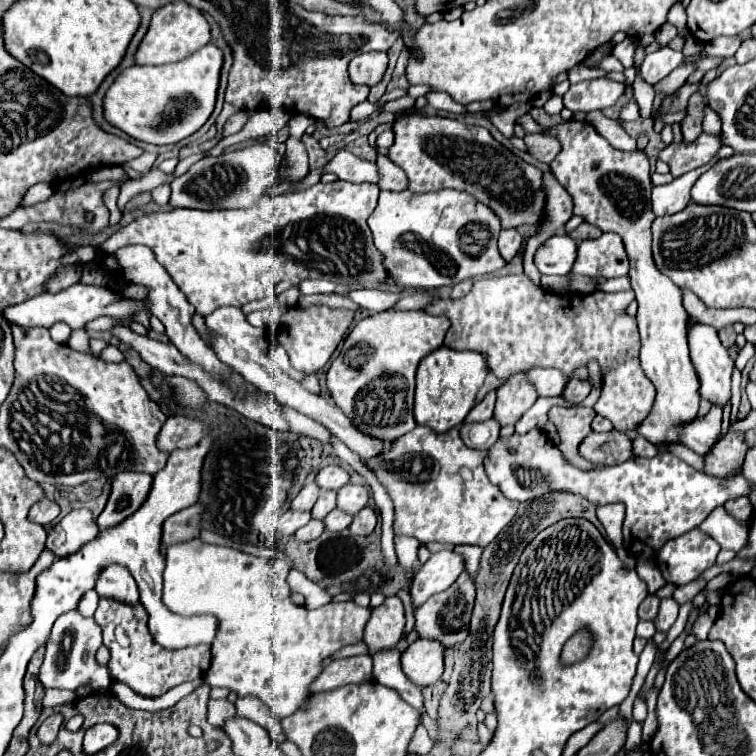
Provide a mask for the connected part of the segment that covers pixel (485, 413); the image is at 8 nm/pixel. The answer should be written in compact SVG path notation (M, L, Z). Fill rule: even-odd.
M489 391L489 393L485 395L485 399L483 399L475 409L471 409L471 413L467 415L465 423L481 423L481 421L491 419L491 417L493 417L495 399L497 399L497 397L495 397L495 391Z

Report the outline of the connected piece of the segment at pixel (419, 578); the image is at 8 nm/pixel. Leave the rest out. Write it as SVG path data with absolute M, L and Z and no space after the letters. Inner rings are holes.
M439 551L429 557L429 561L415 573L411 583L411 599L413 605L423 605L435 593L445 591L455 583L455 579L465 571L465 561L455 551Z

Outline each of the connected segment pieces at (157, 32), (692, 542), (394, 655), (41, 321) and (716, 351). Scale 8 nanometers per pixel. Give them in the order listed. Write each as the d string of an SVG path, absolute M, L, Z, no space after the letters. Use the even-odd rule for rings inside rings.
M171 3L153 13L151 27L137 49L135 61L139 65L165 65L171 61L181 61L191 53L195 53L197 49L205 47L209 41L211 41L211 27L203 17L203 13L187 3Z
M701 529L689 531L677 539L671 539L659 551L657 565L667 583L681 587L695 581L705 569L715 565L719 543Z
M389 649L383 653L377 653L373 659L373 675L375 681L395 689L405 703L415 707L417 711L423 709L423 695L421 689L407 679L407 675L401 669L401 655L397 649Z
M75 283L59 293L43 293L37 297L31 297L23 303L11 305L3 309L3 317L9 325L19 325L19 327L45 327L49 329L53 323L63 321L67 323L71 329L85 329L85 325L101 315L111 315L111 317L119 317L123 321L127 321L127 317L121 315L131 315L131 311L135 311L135 307L147 307L145 301L129 301L123 299L121 295L113 293L107 287L93 287L93 285L83 285L83 283Z
M697 323L689 329L689 349L695 371L701 379L701 397L711 405L725 407L731 399L733 359L717 337L717 329Z

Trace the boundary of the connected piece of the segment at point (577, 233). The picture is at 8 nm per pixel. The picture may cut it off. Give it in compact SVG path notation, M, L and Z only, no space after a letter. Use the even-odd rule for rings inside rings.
M581 223L575 231L569 233L569 237L573 241L585 241L585 239L595 239L595 237L601 237L601 231L595 227L595 225L589 225L589 223Z

